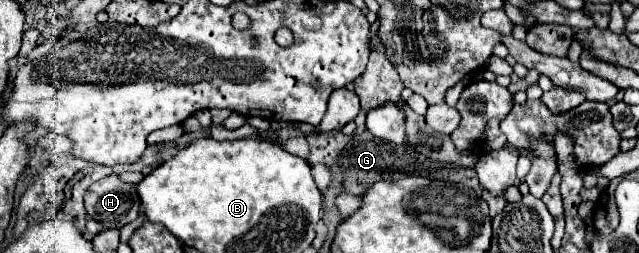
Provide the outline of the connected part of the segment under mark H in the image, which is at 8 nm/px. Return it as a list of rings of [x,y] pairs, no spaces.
[[[117,175],[103,177],[85,193],[85,211],[107,229],[121,229],[139,215],[139,193],[135,185],[123,183]]]

